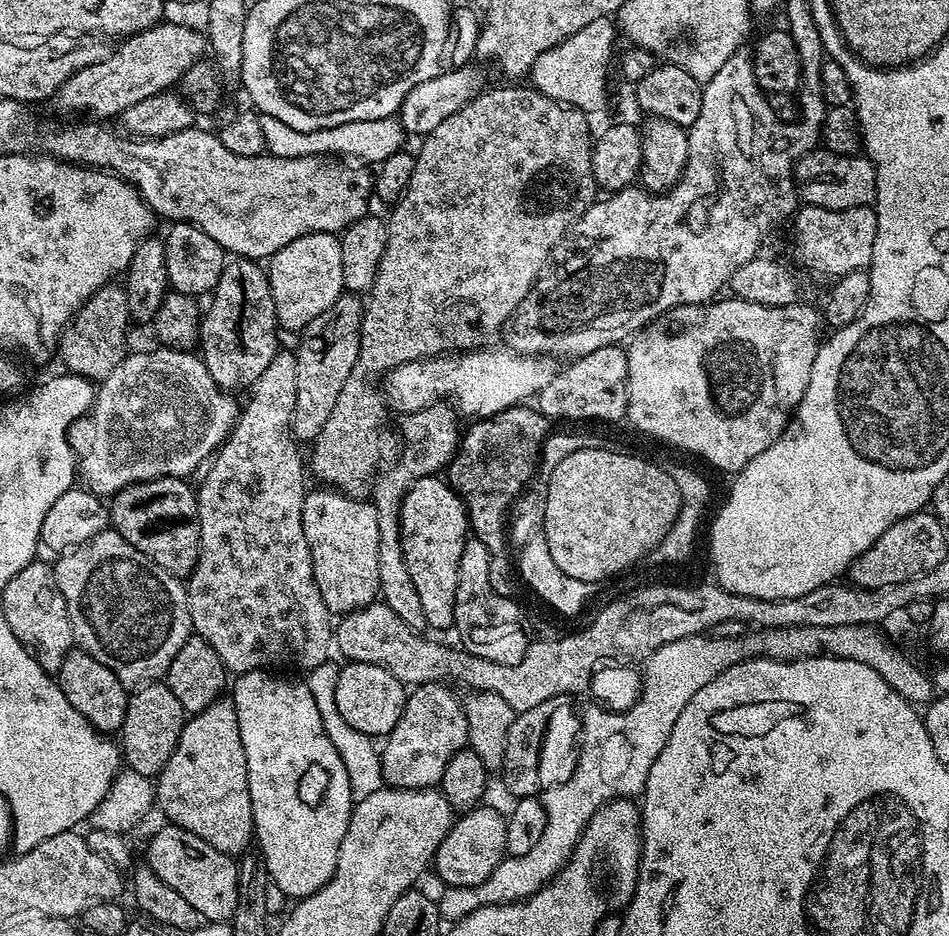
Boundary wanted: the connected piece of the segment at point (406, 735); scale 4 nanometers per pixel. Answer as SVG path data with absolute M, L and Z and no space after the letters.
M444 682L417 684L407 693L404 709L382 744L380 765L385 785L394 788L436 788L446 762L468 742L468 723L461 697L456 697Z

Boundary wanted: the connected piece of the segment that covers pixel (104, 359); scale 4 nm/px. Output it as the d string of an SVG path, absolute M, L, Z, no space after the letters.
M109 282L86 301L69 320L58 341L58 360L65 364L73 376L83 376L86 380L103 382L112 371L124 361L128 348L128 303L123 287Z

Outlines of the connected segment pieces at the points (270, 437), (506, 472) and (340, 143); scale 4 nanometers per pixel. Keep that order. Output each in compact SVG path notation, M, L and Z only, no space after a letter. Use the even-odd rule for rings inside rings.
M277 351L275 358L262 370L262 374L257 378L247 393L248 405L243 405L238 419L232 426L223 444L211 457L210 465L212 469L204 476L200 488L196 492L196 505L200 515L200 553L196 569L186 580L186 591L188 593L188 609L192 619L192 630L197 636L201 636L210 646L214 646L218 658L222 658L225 668L232 674L243 674L246 672L259 672L271 669L271 664L285 664L288 668L304 668L310 670L314 666L325 663L329 659L328 650L334 646L334 620L328 611L326 602L322 602L322 594L314 582L314 570L312 569L312 559L310 558L310 546L306 542L306 534L302 530L302 510L304 509L304 472L306 476L306 464L300 461L300 456L296 453L297 441L292 434L292 415L294 414L294 402L298 394L298 378L296 377L296 353L295 351Z
M523 403L469 424L472 425L465 432L463 429L456 452L446 465L446 479L448 485L459 494L460 501L468 511L471 535L480 540L482 546L486 546L489 556L499 558L508 546L510 547L510 536L506 526L504 530L504 523L508 520L508 507L511 509L517 503L518 497L529 487L530 481L537 472L537 465L541 461L541 448L550 435L550 428L548 428L550 421L547 416L541 414L539 408Z
M260 116L262 122L262 134L266 134L266 149L271 155L285 156L286 158L298 158L299 156L315 156L317 158L351 158L356 162L379 162L390 158L390 154L401 151L400 144L406 139L406 133L400 126L399 119L389 118L386 120L359 120L333 128L323 128L313 132L294 130L286 126L286 122L278 122L278 118ZM348 156L353 156L348 157Z

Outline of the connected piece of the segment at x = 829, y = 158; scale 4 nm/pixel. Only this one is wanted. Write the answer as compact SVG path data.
M825 151L824 156L804 154L794 164L794 183L799 199L813 208L846 210L875 205L876 166L867 155L836 156Z

